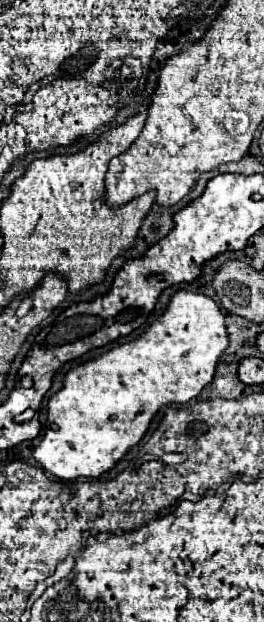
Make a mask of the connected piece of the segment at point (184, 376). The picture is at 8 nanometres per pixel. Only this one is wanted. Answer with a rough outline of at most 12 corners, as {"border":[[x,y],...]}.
{"border":[[176,290],[148,330],[70,368],[32,456],[107,473],[228,346],[210,296]]}

